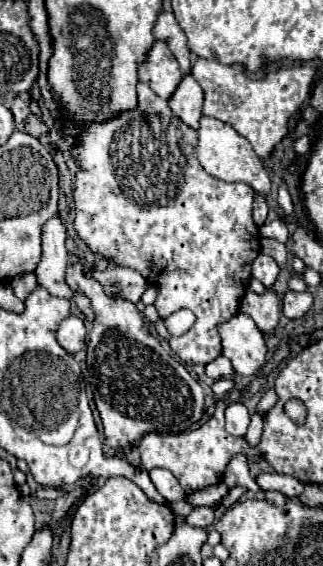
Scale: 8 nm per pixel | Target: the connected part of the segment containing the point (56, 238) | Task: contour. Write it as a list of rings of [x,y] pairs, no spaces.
[[[59,215],[51,217],[43,225],[43,255],[35,269],[37,283],[45,287],[51,295],[71,299],[73,291],[67,287],[65,279],[65,267],[67,267],[67,249],[65,249],[65,223]]]

